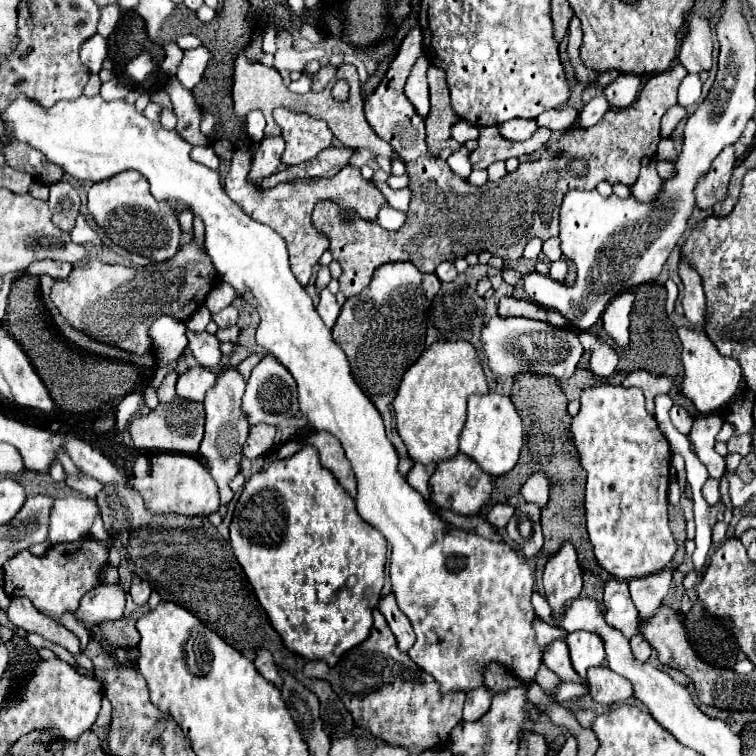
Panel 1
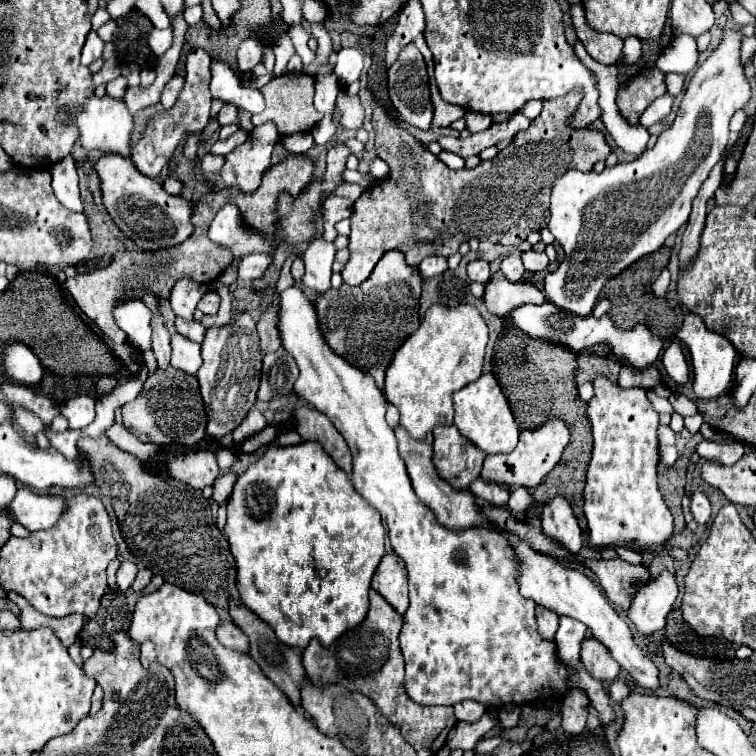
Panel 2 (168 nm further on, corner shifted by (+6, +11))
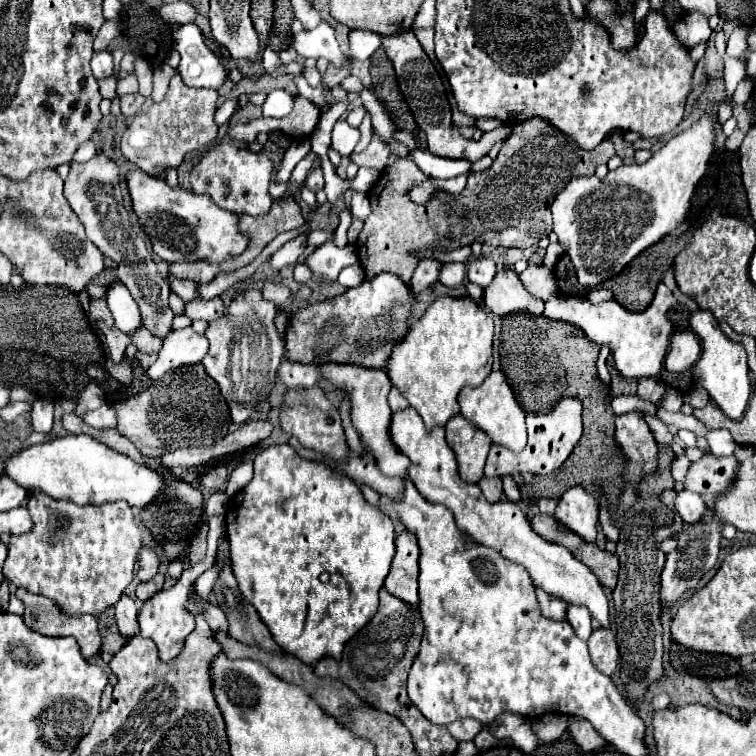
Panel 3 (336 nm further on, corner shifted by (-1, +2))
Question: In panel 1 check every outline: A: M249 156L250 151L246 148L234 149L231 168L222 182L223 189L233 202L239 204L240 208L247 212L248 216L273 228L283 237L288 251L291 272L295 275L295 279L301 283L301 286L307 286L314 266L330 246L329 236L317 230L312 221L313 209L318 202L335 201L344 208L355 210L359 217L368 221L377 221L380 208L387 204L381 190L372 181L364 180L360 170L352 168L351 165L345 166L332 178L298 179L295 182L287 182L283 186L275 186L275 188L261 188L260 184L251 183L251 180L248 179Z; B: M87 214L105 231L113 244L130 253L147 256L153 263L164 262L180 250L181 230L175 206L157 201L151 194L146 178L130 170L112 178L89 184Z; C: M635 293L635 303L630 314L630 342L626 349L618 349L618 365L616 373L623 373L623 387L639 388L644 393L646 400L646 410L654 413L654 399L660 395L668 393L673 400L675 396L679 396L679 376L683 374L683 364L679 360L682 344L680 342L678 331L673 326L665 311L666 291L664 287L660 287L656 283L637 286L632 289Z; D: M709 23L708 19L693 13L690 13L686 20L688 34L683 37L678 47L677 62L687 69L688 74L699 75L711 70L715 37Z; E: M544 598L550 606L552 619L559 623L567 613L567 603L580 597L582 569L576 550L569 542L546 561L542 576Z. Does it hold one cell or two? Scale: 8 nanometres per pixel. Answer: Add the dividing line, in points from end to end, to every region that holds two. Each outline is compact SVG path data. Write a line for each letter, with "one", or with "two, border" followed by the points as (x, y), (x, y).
A: one
B: one
C: two, border (624, 375), (635, 369), (644, 369), (657, 376), (667, 376), (673, 381), (668, 393)
D: one
E: one

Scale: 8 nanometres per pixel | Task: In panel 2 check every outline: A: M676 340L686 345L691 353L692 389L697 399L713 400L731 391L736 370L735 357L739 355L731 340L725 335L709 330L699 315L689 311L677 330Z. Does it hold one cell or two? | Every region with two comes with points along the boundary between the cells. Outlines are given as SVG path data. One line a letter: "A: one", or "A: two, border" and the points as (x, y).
A: one

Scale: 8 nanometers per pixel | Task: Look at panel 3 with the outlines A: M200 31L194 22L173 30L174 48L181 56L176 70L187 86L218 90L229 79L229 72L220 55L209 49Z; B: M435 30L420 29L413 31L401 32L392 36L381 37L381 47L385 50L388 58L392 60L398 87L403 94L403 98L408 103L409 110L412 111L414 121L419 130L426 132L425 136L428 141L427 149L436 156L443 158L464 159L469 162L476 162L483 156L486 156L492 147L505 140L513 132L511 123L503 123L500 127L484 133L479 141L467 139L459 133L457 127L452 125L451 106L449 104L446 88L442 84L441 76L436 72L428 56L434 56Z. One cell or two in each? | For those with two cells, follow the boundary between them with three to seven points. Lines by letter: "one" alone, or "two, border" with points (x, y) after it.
A: one
B: two, border (414, 32), (421, 48), (428, 55)

